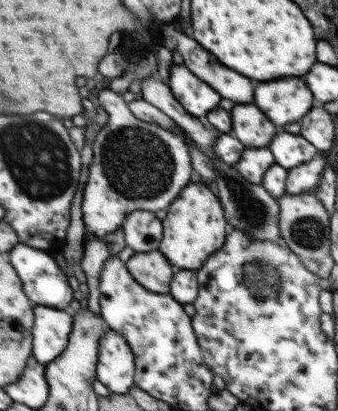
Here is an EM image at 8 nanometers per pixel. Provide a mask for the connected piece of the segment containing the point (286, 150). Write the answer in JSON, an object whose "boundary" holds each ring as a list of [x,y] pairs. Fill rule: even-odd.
{"boundary":[[[279,133],[273,139],[273,145],[269,145],[269,149],[273,151],[276,163],[286,170],[311,161],[319,152],[308,138],[291,133]]]}

